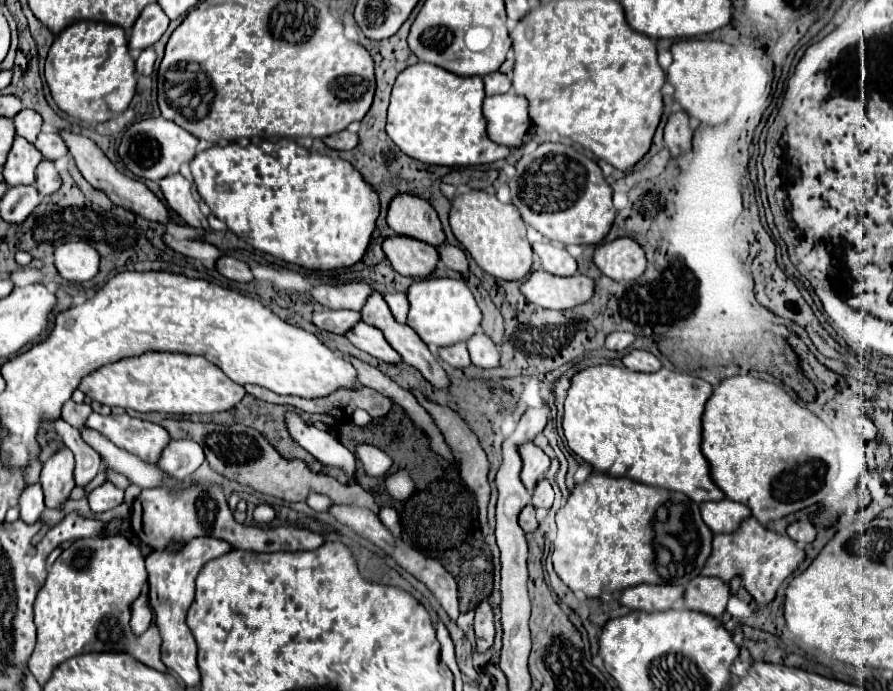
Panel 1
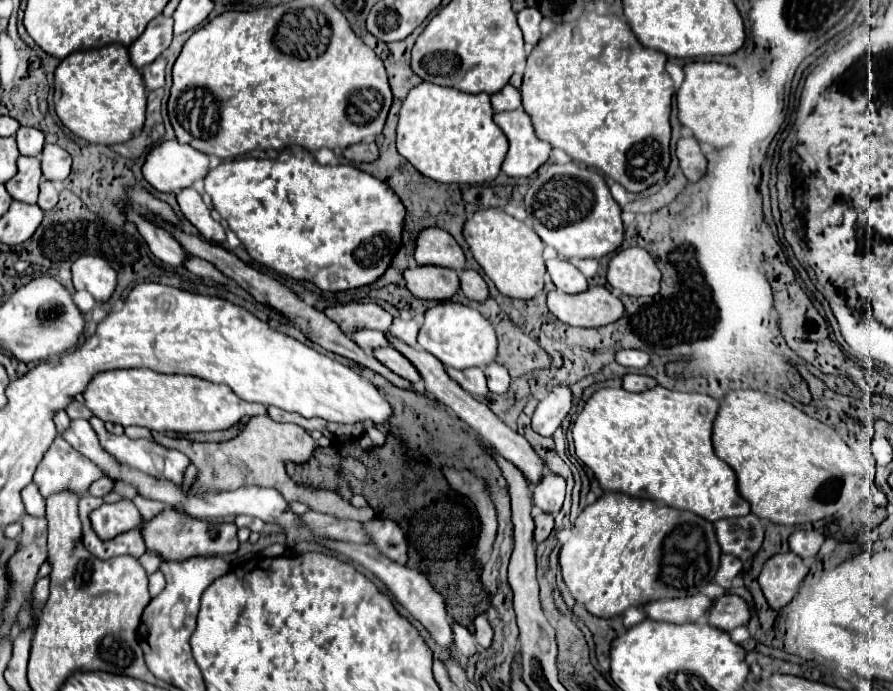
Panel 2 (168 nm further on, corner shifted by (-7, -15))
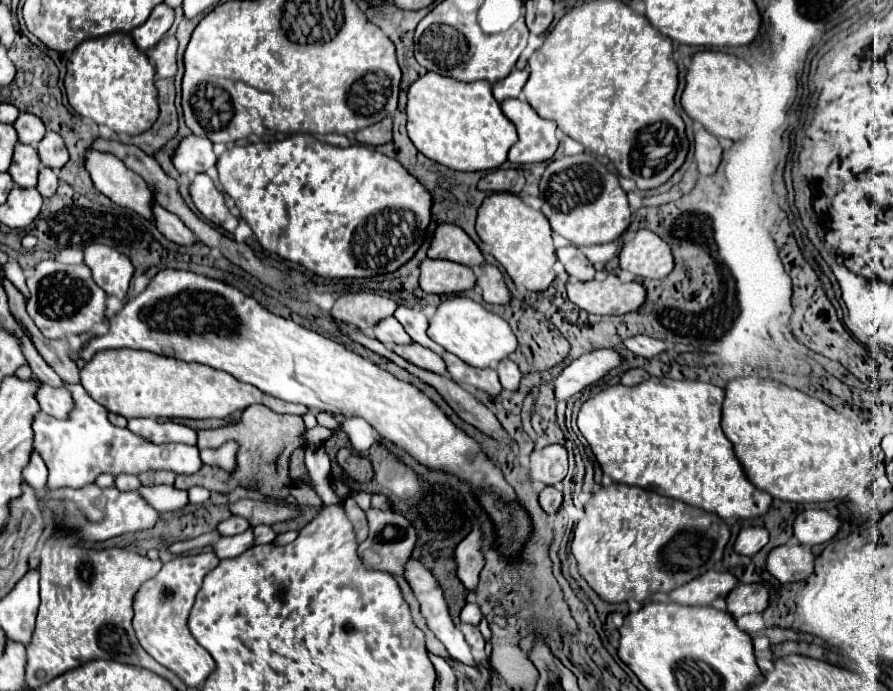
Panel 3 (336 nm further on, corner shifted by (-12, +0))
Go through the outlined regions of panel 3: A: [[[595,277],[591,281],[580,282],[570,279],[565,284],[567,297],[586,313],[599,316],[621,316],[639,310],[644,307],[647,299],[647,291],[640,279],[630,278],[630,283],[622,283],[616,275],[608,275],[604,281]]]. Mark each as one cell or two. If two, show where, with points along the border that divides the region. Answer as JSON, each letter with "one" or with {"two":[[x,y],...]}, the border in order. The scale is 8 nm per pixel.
{"A":"one"}

